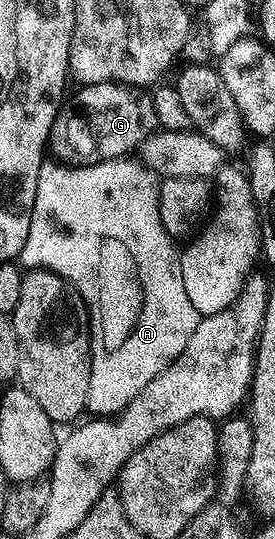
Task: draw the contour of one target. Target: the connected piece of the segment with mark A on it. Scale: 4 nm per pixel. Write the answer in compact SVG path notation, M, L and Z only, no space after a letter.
M55 159L44 160L41 175L37 175L37 195L33 199L31 208L29 235L25 239L25 247L17 258L18 264L24 270L46 270L63 278L81 298L91 327L91 374L89 375L87 409L103 419L122 413L123 409L146 385L153 383L153 379L157 379L157 375L161 375L161 371L165 371L165 367L169 367L169 363L173 363L173 359L177 359L177 355L185 351L185 343L189 343L189 335L197 331L197 323L200 319L197 307L189 303L189 294L185 292L185 279L181 279L180 250L175 249L176 242L165 231L159 218L159 183L160 178L157 174L139 159L98 161L96 165L70 165L60 163Z

